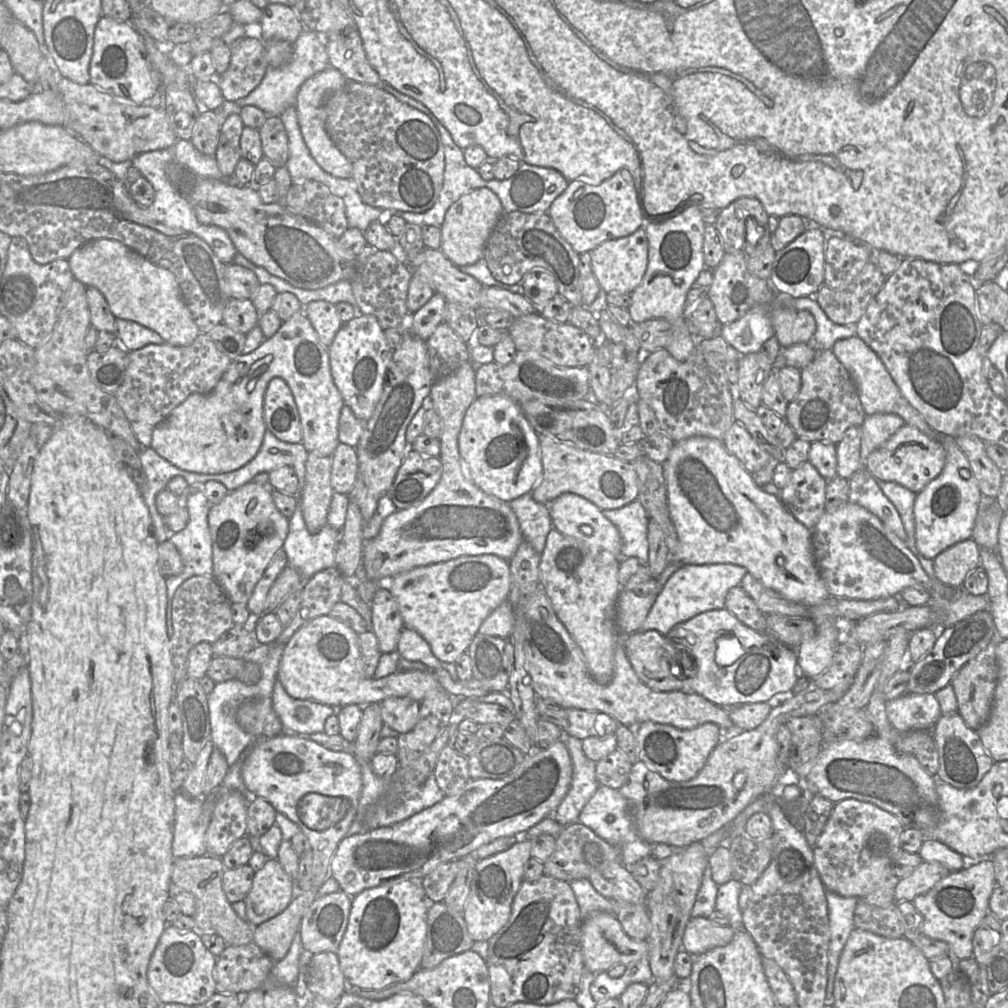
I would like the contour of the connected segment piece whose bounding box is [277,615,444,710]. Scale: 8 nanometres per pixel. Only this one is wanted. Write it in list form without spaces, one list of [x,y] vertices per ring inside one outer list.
[[[329,615],[313,619],[293,634],[284,647],[277,680],[292,698],[318,702],[328,705],[335,710],[347,705],[367,706],[373,703],[380,703],[389,697],[408,697],[421,702],[428,693],[444,690],[432,671],[410,670],[394,672],[381,679],[366,678],[362,674],[358,634]]]

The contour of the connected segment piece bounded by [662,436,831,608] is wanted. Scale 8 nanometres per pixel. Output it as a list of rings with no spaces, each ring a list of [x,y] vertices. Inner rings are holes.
[[[694,436],[679,442],[675,442],[671,449],[667,460],[662,464],[664,471],[664,478],[667,486],[667,500],[669,507],[670,518],[676,529],[679,546],[674,553],[669,553],[669,563],[682,563],[684,565],[705,565],[705,564],[724,564],[730,563],[746,568],[746,570],[753,575],[765,587],[774,590],[782,595],[785,599],[803,604],[809,608],[820,605],[826,601],[830,596],[820,574],[814,557],[814,549],[812,545],[812,530],[809,530],[802,523],[795,519],[795,517],[788,511],[779,497],[769,494],[759,487],[749,473],[737,459],[731,454],[721,440]]]

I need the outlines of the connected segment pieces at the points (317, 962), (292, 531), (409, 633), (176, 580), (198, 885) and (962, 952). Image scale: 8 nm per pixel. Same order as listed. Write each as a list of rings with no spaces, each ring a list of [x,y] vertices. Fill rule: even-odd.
[[[321,952],[311,956],[307,972],[310,994],[328,1001],[339,1001],[348,985],[336,952]]]
[[[298,504],[293,515],[289,518],[289,530],[283,544],[287,557],[287,566],[294,568],[304,581],[312,578],[316,573],[335,567],[336,547],[340,540],[340,531],[326,524],[317,534],[310,534],[306,528],[301,506]]]
[[[404,628],[402,630],[397,652],[400,657],[412,662],[421,662],[430,670],[442,667],[442,662],[433,655],[429,644],[412,629]]]
[[[199,489],[187,497],[185,506],[188,509],[189,521],[182,531],[173,533],[169,538],[177,548],[184,564],[180,574],[165,578],[167,589],[166,630],[169,639],[171,639],[174,634],[171,617],[172,599],[178,587],[193,576],[213,576],[212,540],[208,524],[208,512],[211,504],[208,502],[203,491]]]
[[[205,855],[175,858],[171,882],[172,885],[191,893],[195,897],[196,910],[192,916],[195,922],[195,930],[215,933],[222,937],[227,945],[247,945],[253,941],[254,926],[247,920],[240,918],[233,910],[222,888],[224,872],[225,867],[220,857]]]
[[[990,858],[970,868],[951,872],[927,893],[912,901],[923,918],[922,935],[946,942],[950,956],[956,961],[971,958],[973,933],[989,913],[989,899],[996,885],[994,865]]]

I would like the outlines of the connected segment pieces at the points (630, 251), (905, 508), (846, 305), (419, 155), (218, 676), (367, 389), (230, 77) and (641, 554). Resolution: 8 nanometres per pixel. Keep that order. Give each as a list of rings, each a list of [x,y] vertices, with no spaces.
[[[641,227],[632,234],[603,242],[590,251],[591,267],[605,293],[631,294],[641,283],[648,265],[648,238]]]
[[[876,480],[876,482],[882,493],[893,504],[901,518],[903,527],[907,534],[907,539],[905,541],[906,546],[918,559],[926,574],[931,579],[936,579],[933,568],[933,560],[925,558],[918,551],[915,543],[915,520],[913,508],[916,494],[894,482],[884,482],[881,480]]]
[[[868,262],[846,288],[833,290],[823,284],[814,298],[833,323],[857,325],[886,279],[876,264]]]
[[[347,81],[326,103],[325,129],[351,163],[352,179],[364,203],[383,210],[421,213],[438,199],[444,179],[444,147],[438,129],[420,110],[399,101],[379,86]]]
[[[215,656],[210,662],[206,676],[212,679],[215,684],[228,680],[238,680],[245,685],[251,686],[260,681],[261,669],[257,663],[249,660]]]
[[[357,314],[350,321],[343,323],[328,347],[333,381],[344,404],[349,406],[363,423],[371,418],[382,395],[393,350],[377,318],[370,314]]]
[[[244,37],[236,42],[228,68],[216,76],[224,99],[246,97],[259,85],[268,68],[263,39]]]
[[[635,500],[621,508],[603,510],[603,515],[618,529],[621,537],[621,557],[635,557],[641,565],[648,565],[649,517],[639,502]]]

